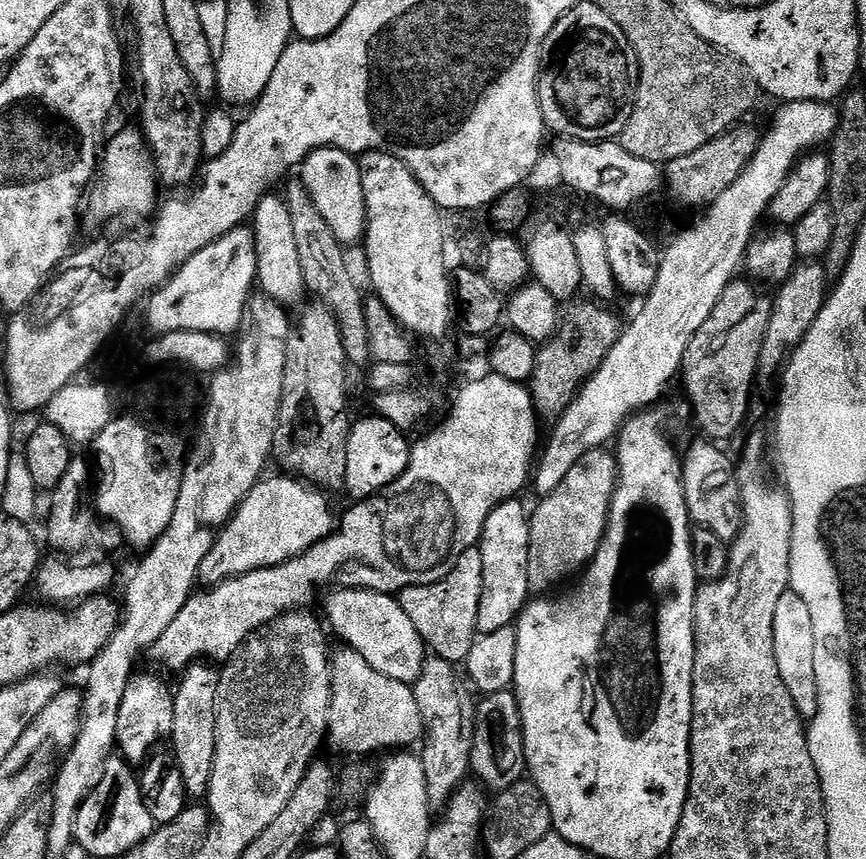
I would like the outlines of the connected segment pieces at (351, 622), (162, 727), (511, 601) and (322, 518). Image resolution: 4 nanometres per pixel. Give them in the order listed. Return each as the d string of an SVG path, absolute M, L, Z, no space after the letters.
M336 588L328 594L327 623L343 639L341 641L361 654L378 674L403 684L415 685L426 659L426 645L402 610L399 599L389 593L364 591L361 588Z
M135 673L128 681L122 706L119 707L116 731L116 747L119 755L133 765L143 765L159 749L156 747L159 746L160 740L167 741L171 737L174 721L174 692L171 686L169 688L160 677L154 674Z
M519 499L502 502L486 518L486 526L480 535L482 554L482 598L478 602L477 633L494 634L494 630L509 627L529 603L527 586L527 558L530 554L530 512L520 505Z
M269 475L255 484L232 519L224 525L210 554L202 558L198 577L201 585L215 586L247 572L285 564L332 535L338 516L332 513L332 504L327 500L329 497L299 478L279 475Z

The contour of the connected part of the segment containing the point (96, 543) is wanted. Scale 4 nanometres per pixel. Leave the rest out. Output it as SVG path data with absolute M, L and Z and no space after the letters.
M80 454L73 455L66 474L50 492L52 509L48 512L48 540L60 551L57 553L112 552L119 544L125 543L124 535L115 524L105 522L99 515L94 514L93 505L90 503L90 481L93 476L93 465L89 461L87 464Z

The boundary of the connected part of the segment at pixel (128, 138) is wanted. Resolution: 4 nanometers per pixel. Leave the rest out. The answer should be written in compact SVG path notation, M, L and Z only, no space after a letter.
M120 132L107 141L98 164L98 179L90 192L86 212L96 220L112 220L115 216L148 216L157 211L156 188L158 177L143 135L136 132Z

